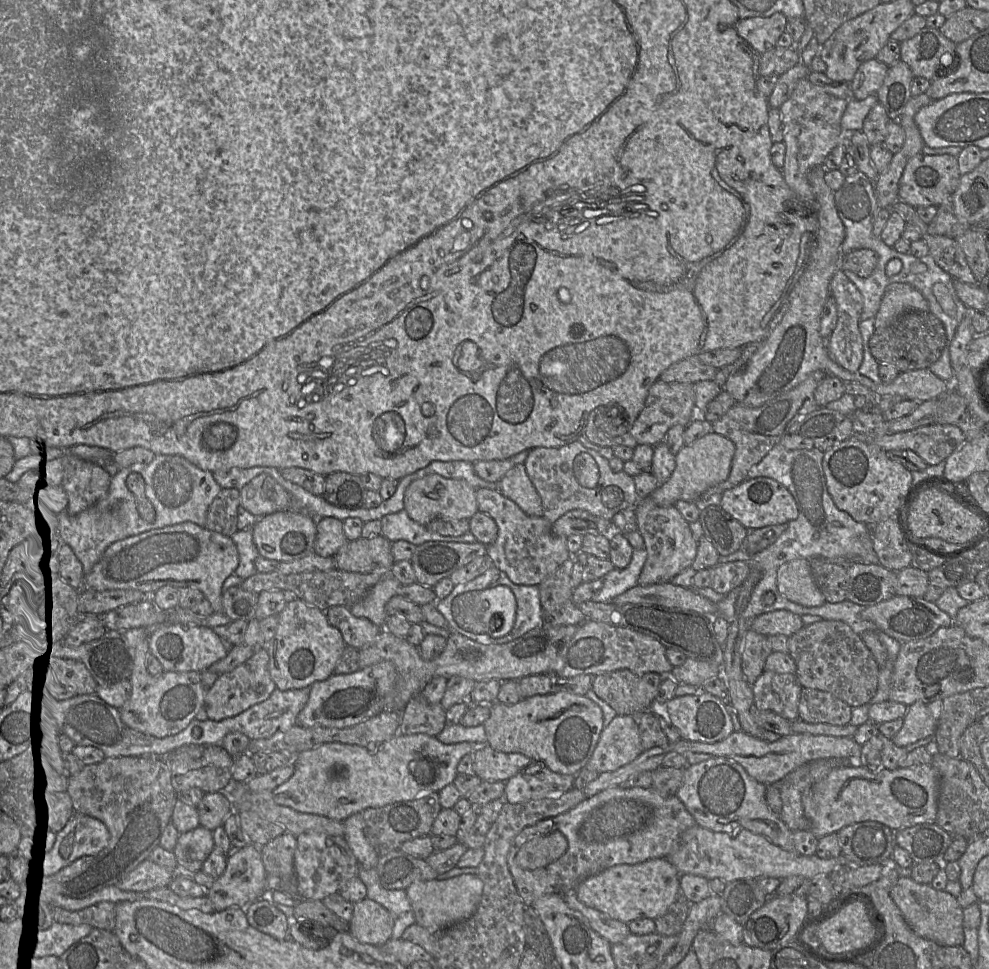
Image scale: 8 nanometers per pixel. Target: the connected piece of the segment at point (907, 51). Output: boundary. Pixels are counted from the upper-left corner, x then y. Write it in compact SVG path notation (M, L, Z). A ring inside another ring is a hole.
M926 27L913 38L900 43L900 61L911 69L914 77L931 81L940 76L940 70L952 65L956 45L938 29Z

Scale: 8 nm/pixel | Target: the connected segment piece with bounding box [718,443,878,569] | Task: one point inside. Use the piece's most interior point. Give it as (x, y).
(821, 530)

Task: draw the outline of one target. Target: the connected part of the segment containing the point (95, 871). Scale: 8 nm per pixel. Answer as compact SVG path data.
M158 755L140 756L140 757L106 757L100 763L87 764L82 767L82 769L75 775L71 775L68 780L67 791L71 797L74 810L82 814L94 817L102 821L109 830L110 838L108 845L100 851L98 854L93 856L84 856L74 860L71 864L62 868L55 873L45 873L39 877L39 881L31 881L31 883L43 883L47 885L53 892L60 892L67 897L82 899L91 894L102 890L105 887L116 885L119 881L123 880L127 874L129 874L134 868L136 868L141 862L148 860L152 851L160 845L161 836L166 828L166 826L171 822L171 817L175 803L177 801L176 792L171 783L171 771L170 768L164 760L156 759Z

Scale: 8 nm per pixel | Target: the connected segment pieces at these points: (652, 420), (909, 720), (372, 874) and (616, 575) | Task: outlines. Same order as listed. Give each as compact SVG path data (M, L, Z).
M657 380L649 388L644 408L631 428L624 434L615 437L608 436L595 426L596 415L605 408L605 406L597 407L590 413L585 429L585 438L594 444L611 448L616 445L624 445L634 449L642 444L654 447L658 443L664 442L665 435L671 427L678 424L686 427L697 416L694 385L692 383L668 383L661 380Z
M942 701L916 702L907 707L903 726L891 739L898 747L906 747L935 734L942 710Z
M360 867L358 877L367 888L367 898L386 908L394 919L391 939L401 939L404 930L415 924L415 915L405 890L390 890L382 886L376 868Z
M644 548L634 550L629 565L625 568L615 568L603 577L594 580L594 586L599 586L589 601L601 601L601 603L612 603L611 601L627 590L637 586L640 573L647 558Z

